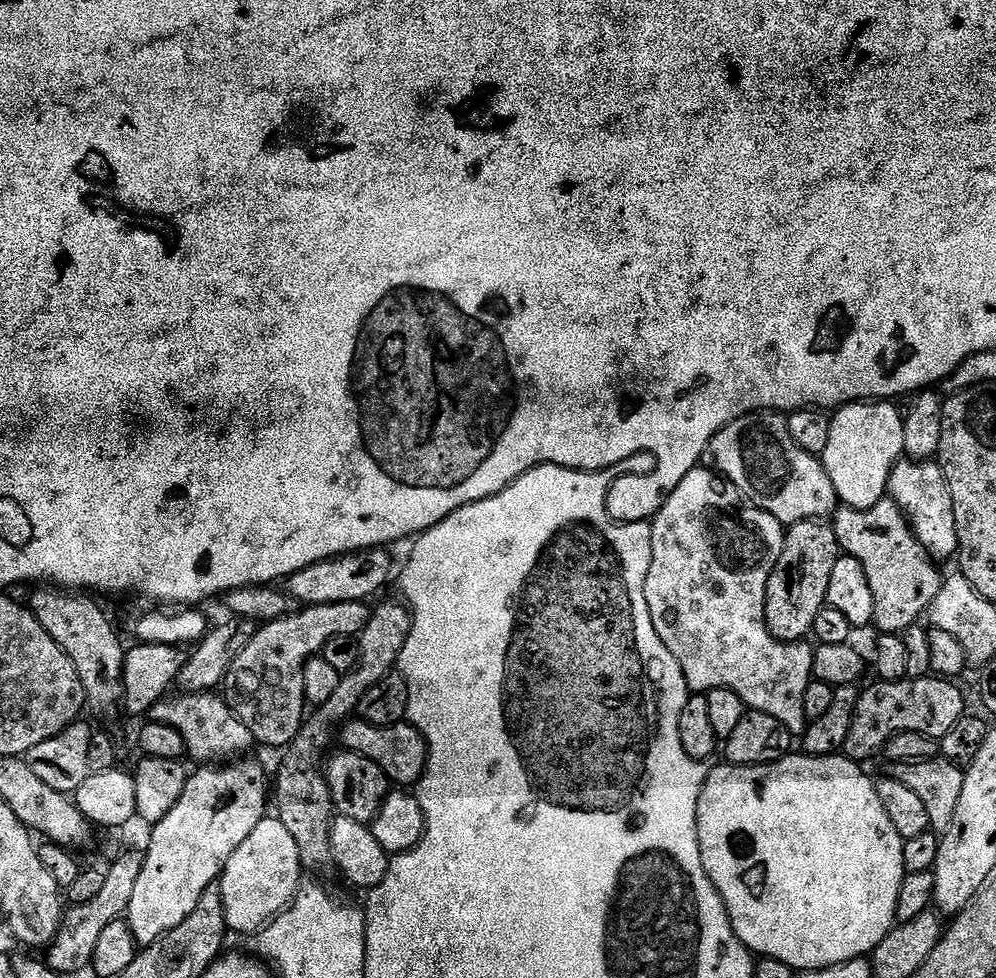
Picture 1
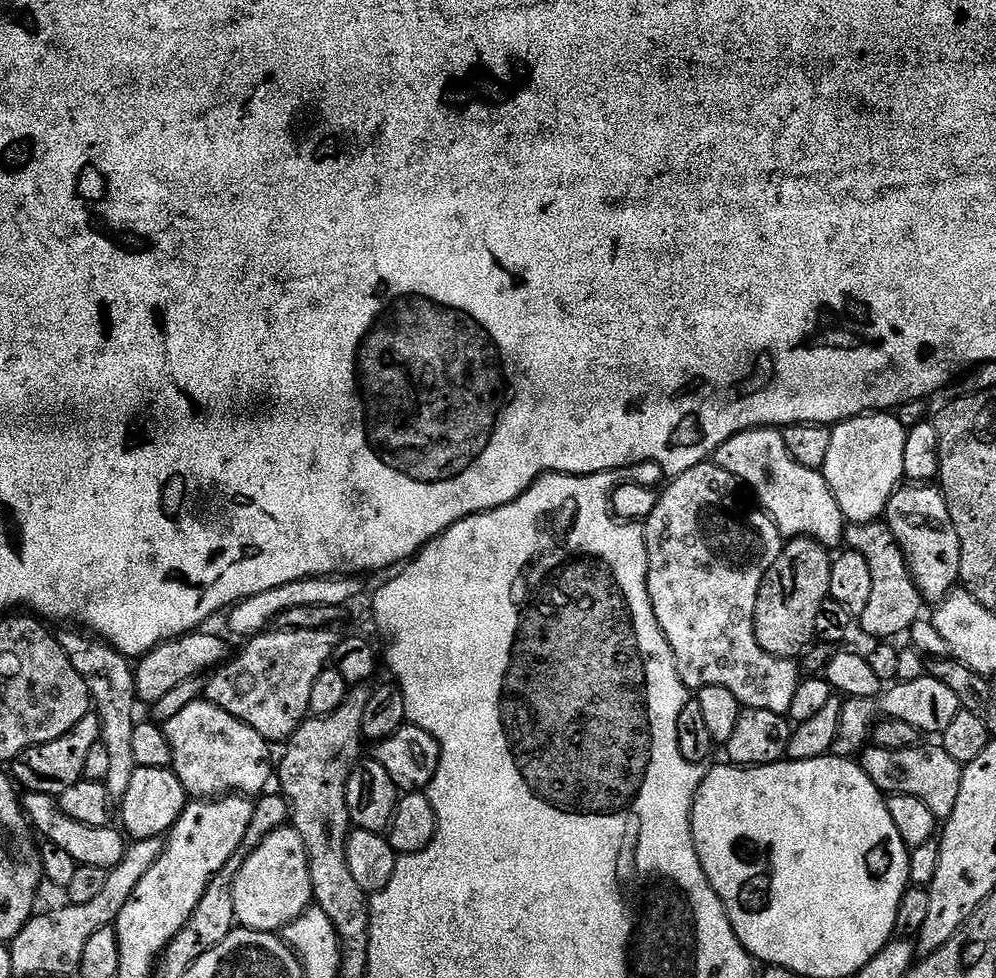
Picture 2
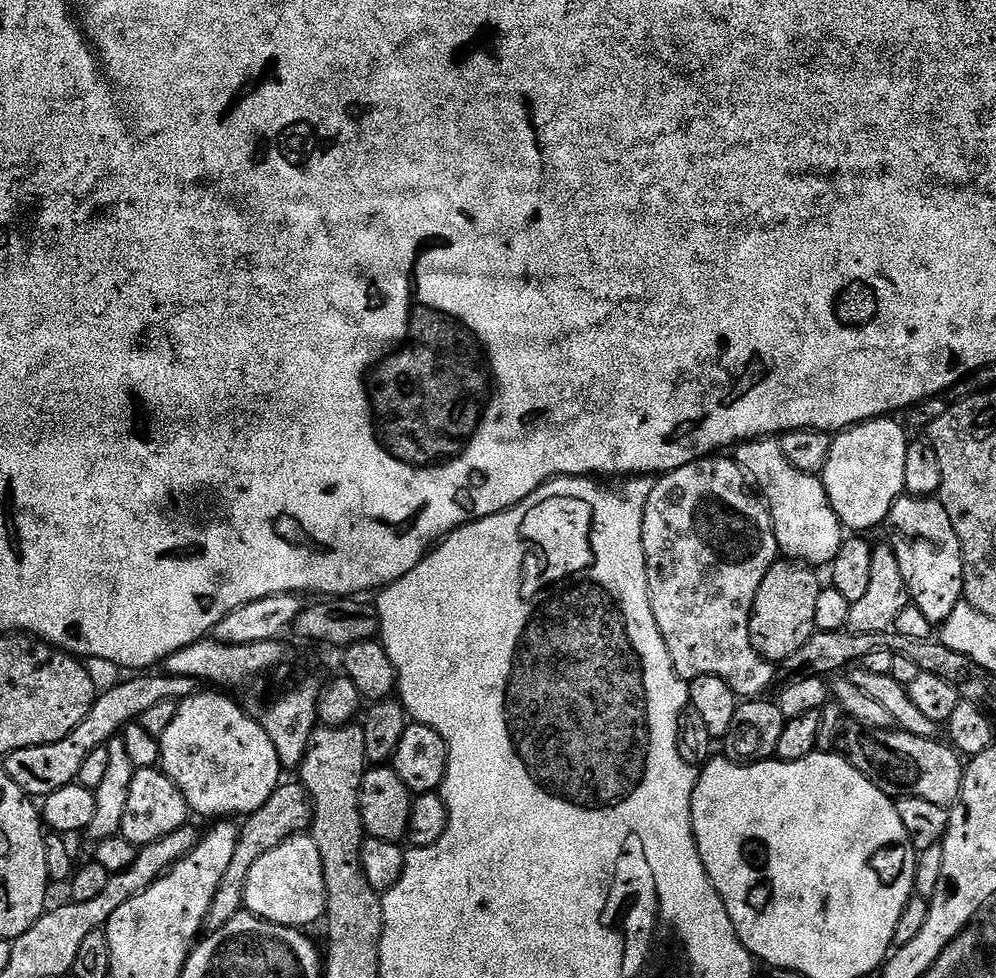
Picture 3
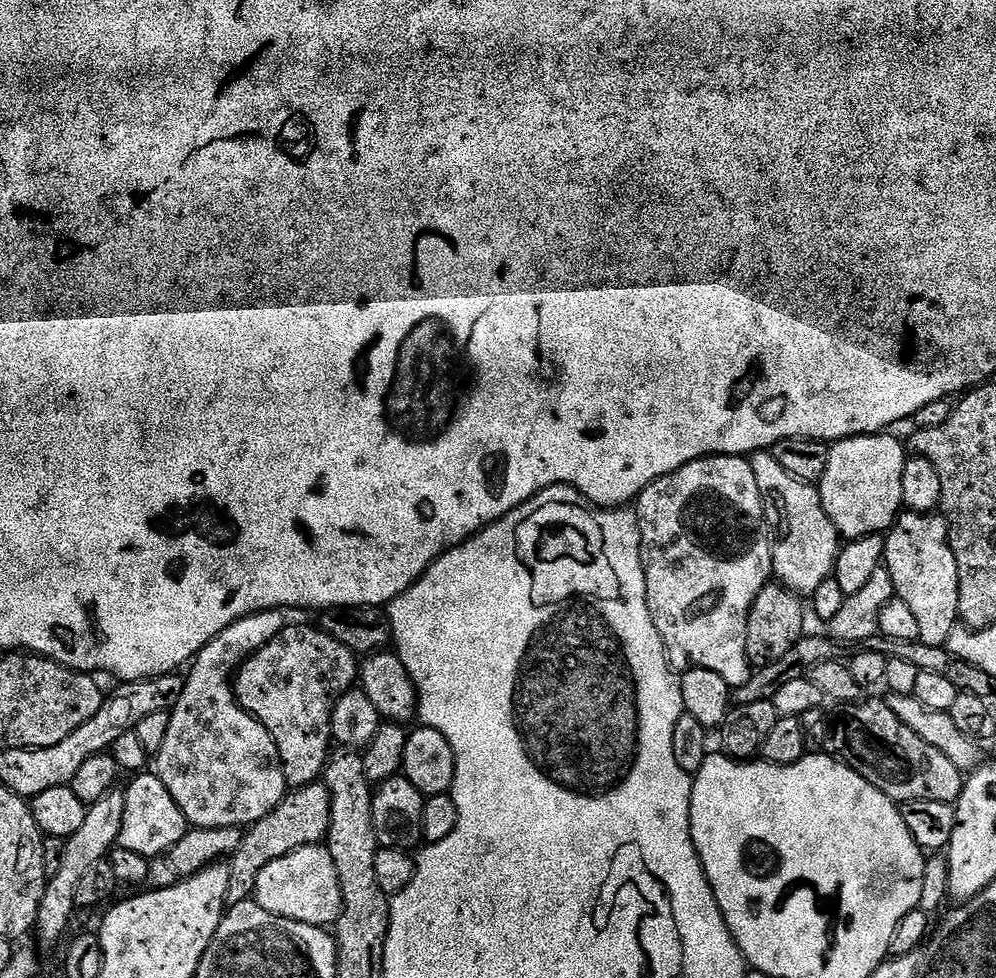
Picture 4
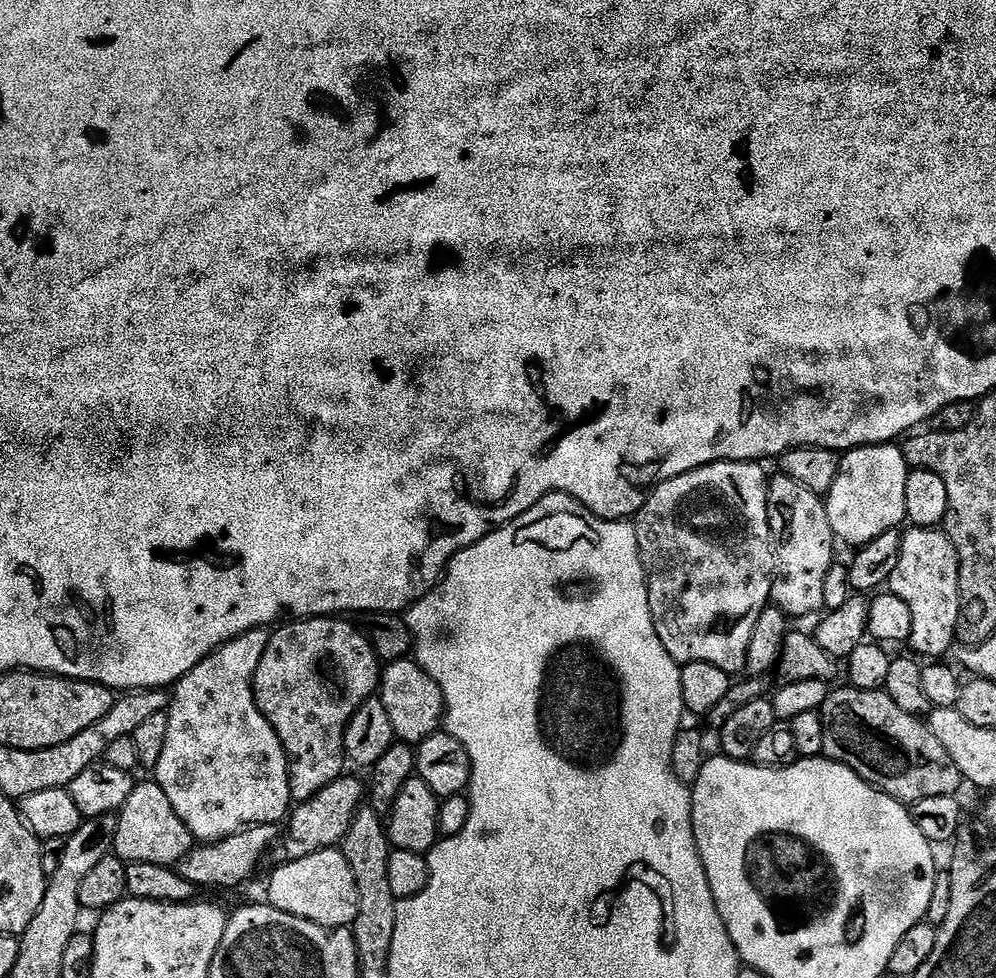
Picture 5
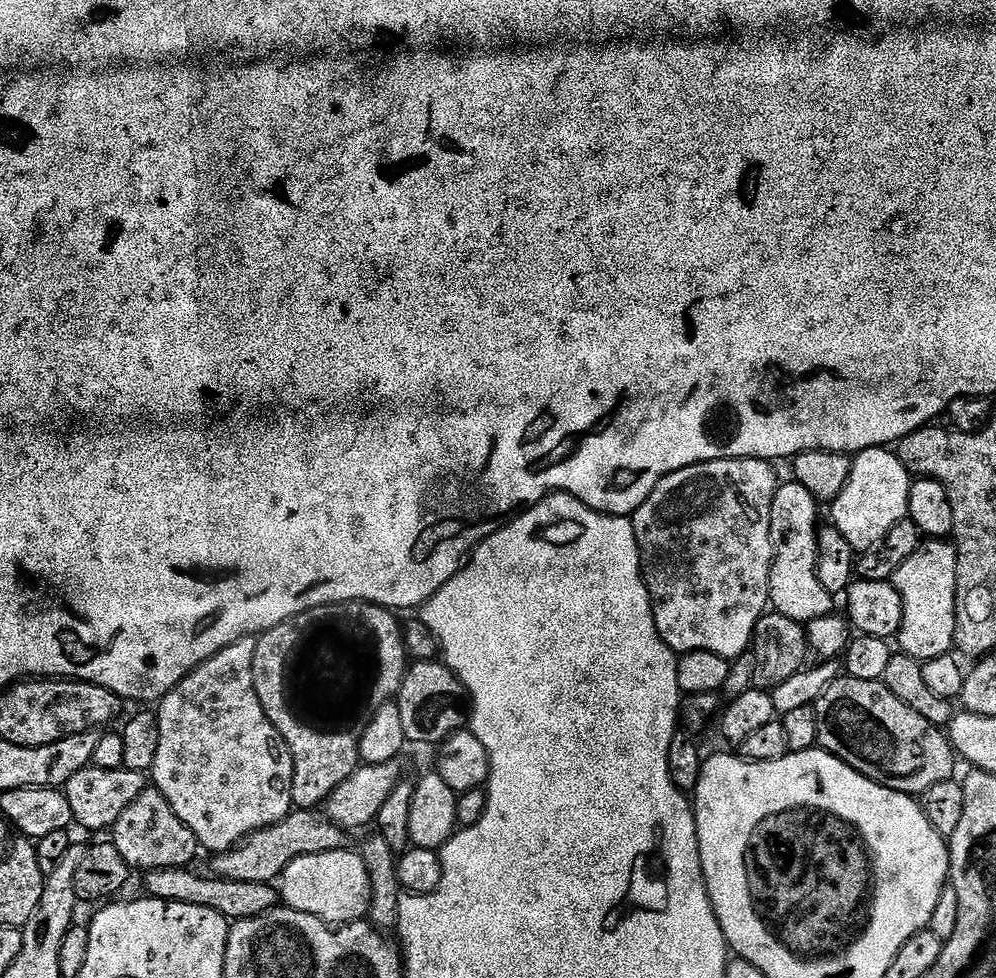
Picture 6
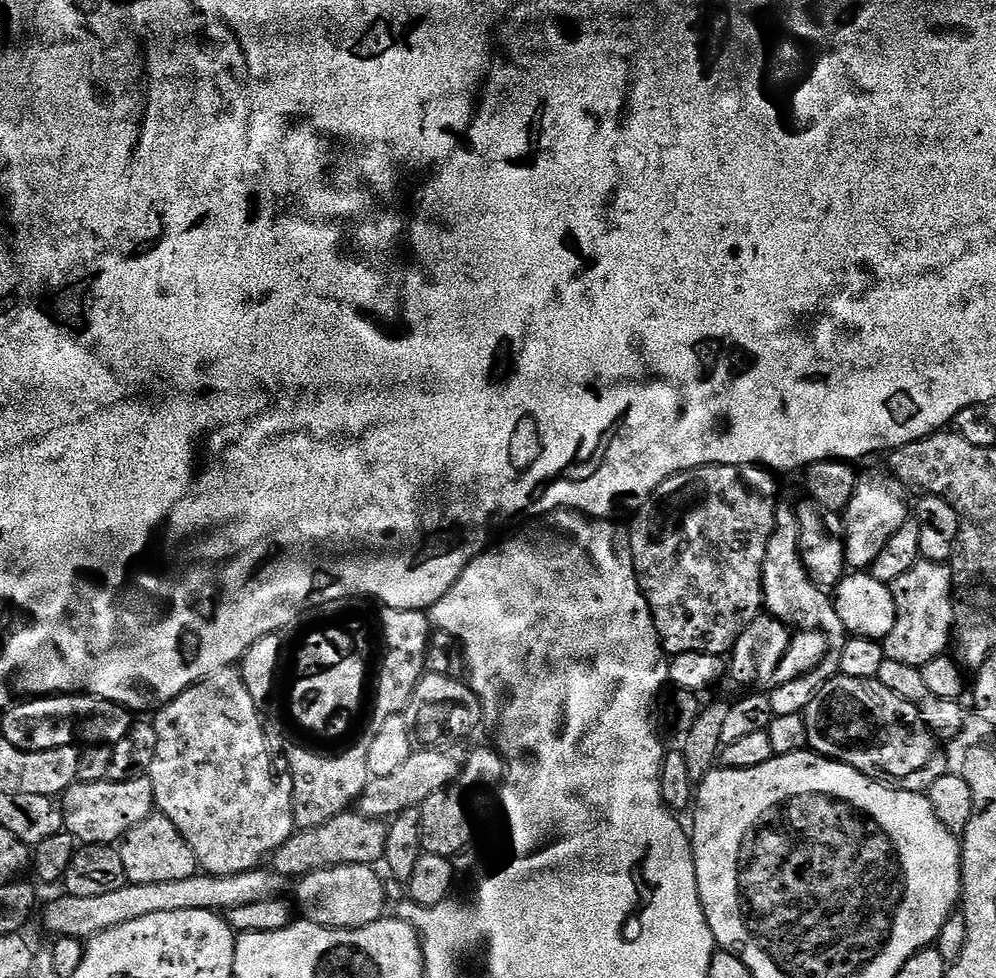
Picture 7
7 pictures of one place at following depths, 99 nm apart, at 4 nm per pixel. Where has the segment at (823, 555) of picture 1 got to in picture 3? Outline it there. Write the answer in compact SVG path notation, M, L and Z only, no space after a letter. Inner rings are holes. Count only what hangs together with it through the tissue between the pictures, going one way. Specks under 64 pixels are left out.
M780 558L770 566L766 578L762 578L762 586L758 586L750 614L750 642L764 660L788 660L792 654L802 650L817 632L814 610L818 606L822 581L812 572L815 571L809 565Z

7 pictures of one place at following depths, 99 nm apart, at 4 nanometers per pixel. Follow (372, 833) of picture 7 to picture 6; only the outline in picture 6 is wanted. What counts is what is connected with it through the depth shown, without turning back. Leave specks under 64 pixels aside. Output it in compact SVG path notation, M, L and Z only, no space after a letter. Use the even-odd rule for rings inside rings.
M293 810L288 813L285 820L278 821L270 828L261 828L259 832L253 832L250 837L253 848L245 854L244 860L229 862L227 875L253 882L272 882L283 873L286 865L296 860L297 856L322 854L344 848L345 833L327 819L319 820L316 815L317 813L312 810ZM256 863L260 863L260 868Z

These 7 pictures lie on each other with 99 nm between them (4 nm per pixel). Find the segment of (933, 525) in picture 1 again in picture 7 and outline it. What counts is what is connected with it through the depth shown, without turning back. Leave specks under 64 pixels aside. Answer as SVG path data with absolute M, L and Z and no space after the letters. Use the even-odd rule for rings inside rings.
M921 558L890 587L896 607L896 621L894 630L890 630L890 634L882 642L885 657L894 662L902 662L902 666L921 668L923 664L930 662L930 658L945 655L953 643L956 623L951 567Z

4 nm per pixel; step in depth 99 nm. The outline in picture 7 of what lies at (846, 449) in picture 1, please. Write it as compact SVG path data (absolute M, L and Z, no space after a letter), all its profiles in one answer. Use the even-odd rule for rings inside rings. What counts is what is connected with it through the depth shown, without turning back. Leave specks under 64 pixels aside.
M881 472L859 477L854 498L850 498L848 507L842 513L844 558L847 567L852 570L871 569L874 558L878 558L879 552L886 547L886 542L890 542L890 537L910 518L910 504L908 508L907 502L900 497L901 489L897 481L891 475Z

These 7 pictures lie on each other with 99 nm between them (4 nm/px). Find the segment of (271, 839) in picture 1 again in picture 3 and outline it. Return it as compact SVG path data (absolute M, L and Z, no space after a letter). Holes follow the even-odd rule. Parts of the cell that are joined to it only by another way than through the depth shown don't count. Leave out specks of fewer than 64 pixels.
M311 835L291 836L286 842L282 842L282 846L274 846L270 854L262 854L262 858L254 862L254 867L250 870L250 878L246 878L244 908L266 922L304 930L307 929L307 924L312 924L315 920L323 921L327 907L326 874L322 868L322 854L318 854L318 846Z

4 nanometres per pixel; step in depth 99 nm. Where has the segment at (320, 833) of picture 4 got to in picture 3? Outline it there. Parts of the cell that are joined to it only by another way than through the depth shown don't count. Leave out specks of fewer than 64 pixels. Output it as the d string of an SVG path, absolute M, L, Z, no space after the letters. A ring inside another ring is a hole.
M299 782L281 783L280 787L266 798L266 806L258 806L239 825L240 837L234 846L234 855L230 857L230 867L222 877L218 886L218 894L214 894L214 902L208 911L206 928L209 933L216 932L226 926L230 918L234 918L244 908L244 891L246 890L246 878L250 878L250 870L254 862L262 858L262 854L270 854L274 846L282 846L291 836L307 833L312 827L312 799L308 797L308 791Z

